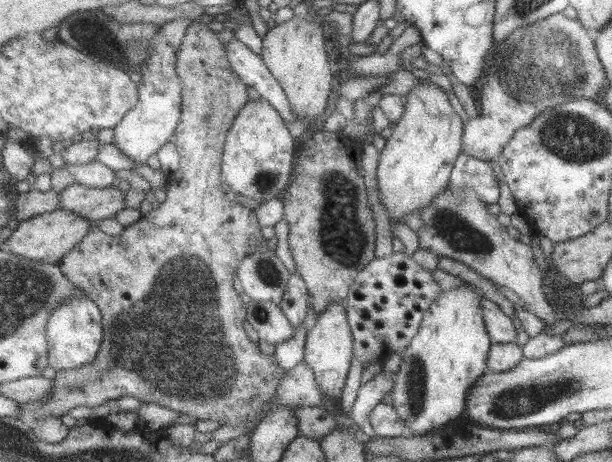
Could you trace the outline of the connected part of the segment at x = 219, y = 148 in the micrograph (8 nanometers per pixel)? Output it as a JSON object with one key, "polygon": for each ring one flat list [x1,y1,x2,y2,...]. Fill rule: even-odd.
{"polygon":[[193,22,183,38,183,46,178,54,178,73,179,78,183,82,182,93,182,119,178,129,175,131,176,145,181,154,181,167,175,173,171,173,167,177,167,195,163,203,159,204,157,209,147,213,140,221,137,221,131,226,124,227,122,233,117,236,105,234,97,221,93,221,90,233,78,244,77,247,71,249,69,253,61,260,64,273,71,279,71,282,78,284,83,290,88,293,87,296,97,303,102,311,104,320,104,341,102,349,99,351,98,357,90,364,85,366,85,370,64,370,58,372,54,378,53,396,49,400,41,402,22,403,20,416,33,417,35,420,41,420,46,416,53,415,56,417,63,416,67,410,73,410,77,406,96,407,105,404,107,400,117,401,122,396,134,396,140,398,144,402,153,402,172,408,175,412,181,412,188,417,194,417,196,420,215,420,223,422,229,426,246,426,248,422,257,420,260,410,263,410,278,393,278,386,281,384,282,378,287,374,285,369,281,368,276,354,263,354,261,348,255,342,251,342,251,338,247,336,245,330,245,320,248,320,248,304,243,302,241,294,235,290,233,282,235,276,238,276,239,265,245,258,255,252,269,252,266,250,269,239,263,236,263,226,261,226,258,215,255,214,256,209,249,209,239,203,235,203,230,197,231,193,225,193,221,189,221,184,225,182,223,174,224,151,226,150,226,140,230,133,231,127,234,125,235,119,238,117,240,110,249,102,249,94,247,94,247,84,243,82,239,75,233,70,229,56,227,54,226,42,221,42,217,32,213,32,209,28,209,24,205,22]]}

